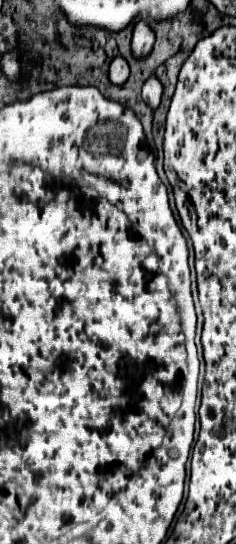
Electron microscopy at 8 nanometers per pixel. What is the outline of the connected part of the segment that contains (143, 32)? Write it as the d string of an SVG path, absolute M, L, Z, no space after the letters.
M138 21L134 25L134 35L132 35L132 53L136 57L146 57L152 51L154 39L156 39L156 35L150 29L150 25L146 21Z

